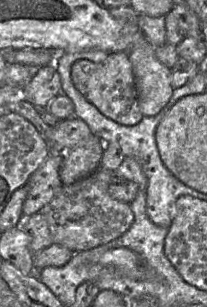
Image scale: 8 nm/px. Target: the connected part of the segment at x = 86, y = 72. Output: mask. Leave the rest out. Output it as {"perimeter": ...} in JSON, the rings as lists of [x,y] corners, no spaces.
{"perimeter":[[[128,52],[109,53],[108,57],[99,63],[89,60],[78,60],[72,65],[71,77],[76,89],[106,117],[124,125],[134,126],[144,117],[140,111],[132,64]]]}

